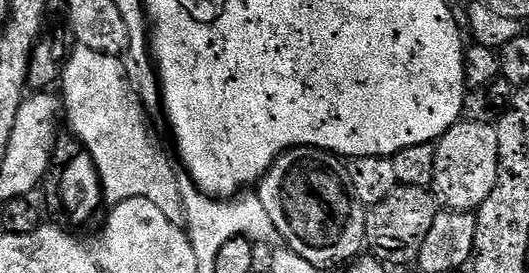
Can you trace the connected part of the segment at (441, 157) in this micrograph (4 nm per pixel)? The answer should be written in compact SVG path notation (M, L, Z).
M459 120L449 127L435 145L435 162L430 188L443 209L456 209L462 213L478 210L497 187L499 174L499 130L492 123Z

